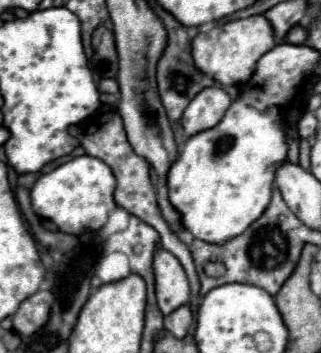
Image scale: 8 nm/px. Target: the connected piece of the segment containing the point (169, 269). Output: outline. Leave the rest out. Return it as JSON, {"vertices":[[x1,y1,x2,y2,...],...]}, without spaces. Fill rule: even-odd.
{"vertices":[[164,248,156,250,154,276,156,276,156,298,164,316,190,302,190,286,186,272,178,258]]}

